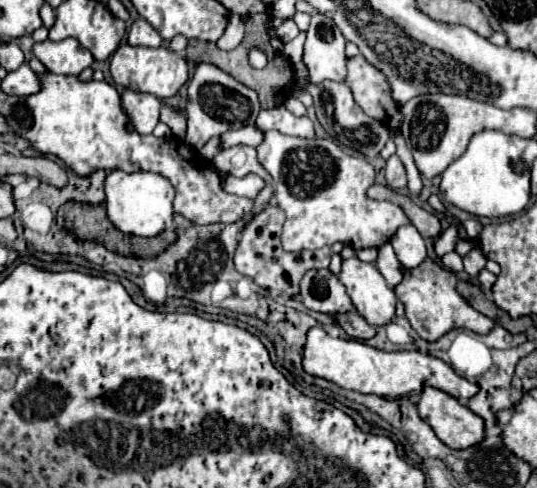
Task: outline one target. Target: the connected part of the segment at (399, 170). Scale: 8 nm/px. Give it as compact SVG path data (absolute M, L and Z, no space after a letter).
M392 155L386 163L386 181L392 189L398 189L398 187L406 187L406 169L400 161L398 155Z

